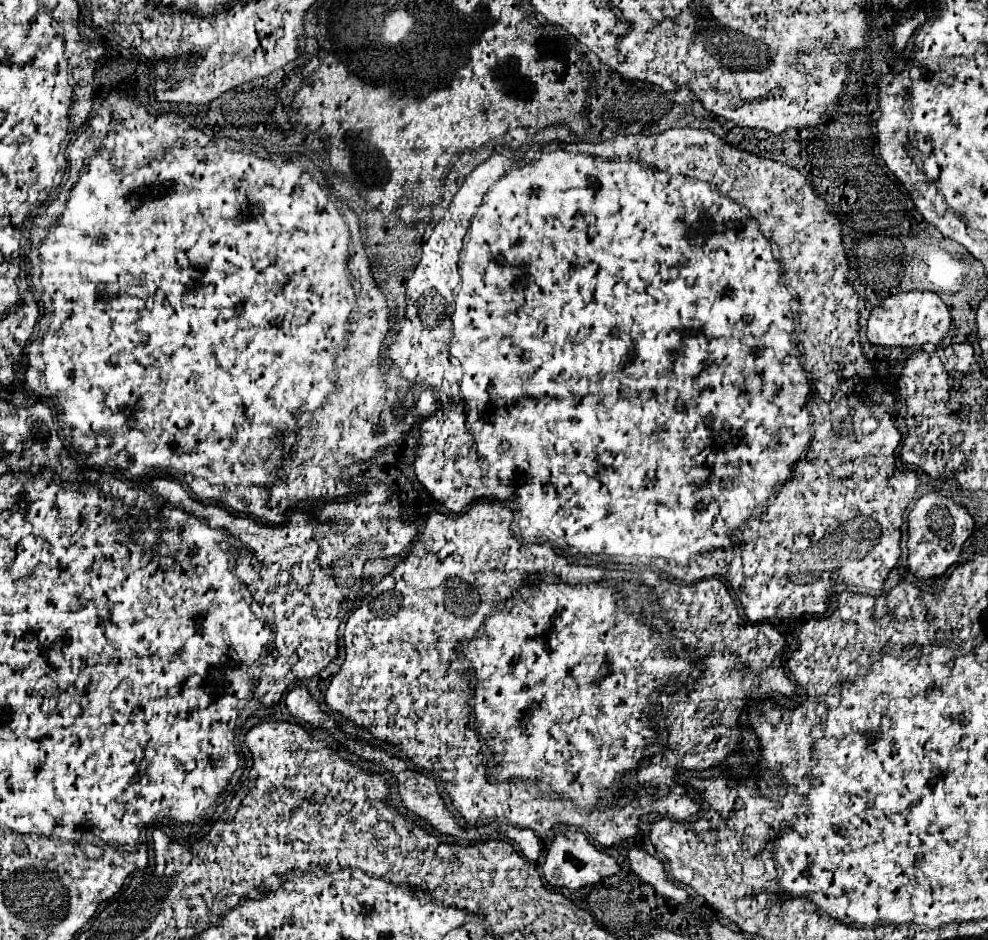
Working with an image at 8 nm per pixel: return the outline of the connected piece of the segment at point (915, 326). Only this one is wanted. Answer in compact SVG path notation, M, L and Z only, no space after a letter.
M905 291L883 299L877 307L871 309L867 321L867 339L871 345L891 347L891 345L937 345L951 327L951 313L943 299L933 291Z

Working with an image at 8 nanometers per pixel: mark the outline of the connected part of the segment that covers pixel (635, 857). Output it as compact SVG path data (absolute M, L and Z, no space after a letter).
M633 847L633 849L629 851L629 865L631 865L633 873L635 873L643 883L653 885L653 887L657 889L657 893L665 895L667 899L673 899L675 903L687 903L687 893L685 893L685 889L681 889L681 887L677 887L675 883L669 881L663 863L661 863L657 857L653 857L651 853Z

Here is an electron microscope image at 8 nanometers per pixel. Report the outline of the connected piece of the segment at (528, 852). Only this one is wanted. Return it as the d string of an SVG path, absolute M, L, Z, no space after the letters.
M513 827L511 829L513 833L513 841L521 847L521 853L529 859L529 861L537 861L537 857L539 857L539 853L541 853L541 845L539 845L539 837L533 833L533 831L529 831L529 829L517 829L517 827Z

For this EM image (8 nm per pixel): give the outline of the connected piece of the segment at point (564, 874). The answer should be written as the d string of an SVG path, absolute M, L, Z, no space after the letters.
M567 829L567 831L557 833L555 841L551 843L551 847L547 851L547 861L543 865L545 881L553 887L565 887L569 891L577 891L585 885L593 885L601 877L609 877L609 875L615 875L619 871L621 871L621 867L613 857L597 851L597 847L591 845L587 841L587 837L575 829Z

